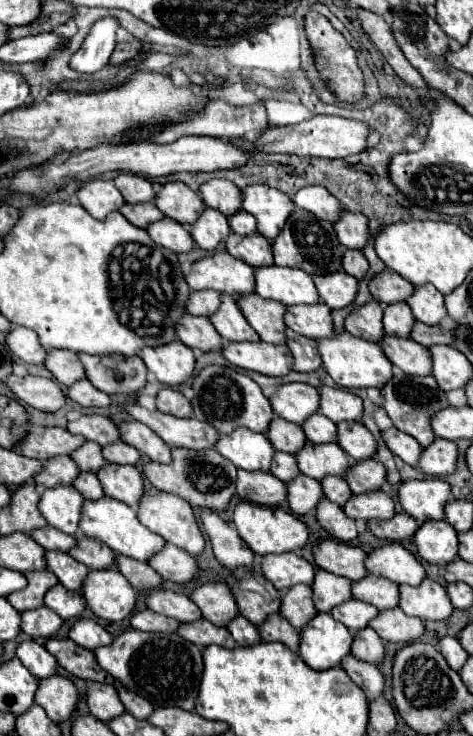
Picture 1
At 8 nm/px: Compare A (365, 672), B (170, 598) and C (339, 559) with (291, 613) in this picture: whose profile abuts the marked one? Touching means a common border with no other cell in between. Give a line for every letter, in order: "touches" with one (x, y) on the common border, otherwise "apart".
A: apart
B: apart
C: apart

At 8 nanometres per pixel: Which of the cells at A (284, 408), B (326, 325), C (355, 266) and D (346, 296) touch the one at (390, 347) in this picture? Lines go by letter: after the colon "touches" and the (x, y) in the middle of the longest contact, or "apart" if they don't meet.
A: apart
B: apart
C: apart
D: apart

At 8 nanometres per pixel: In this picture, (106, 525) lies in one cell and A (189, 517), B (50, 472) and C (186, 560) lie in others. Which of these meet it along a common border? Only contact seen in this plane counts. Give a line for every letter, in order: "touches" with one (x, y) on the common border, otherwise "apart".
A: touches (149, 528)
B: apart
C: touches (157, 552)

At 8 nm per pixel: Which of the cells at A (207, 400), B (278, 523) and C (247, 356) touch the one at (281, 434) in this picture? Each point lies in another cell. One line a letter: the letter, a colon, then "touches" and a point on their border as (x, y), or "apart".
A: touches (270, 424)
B: apart
C: apart

